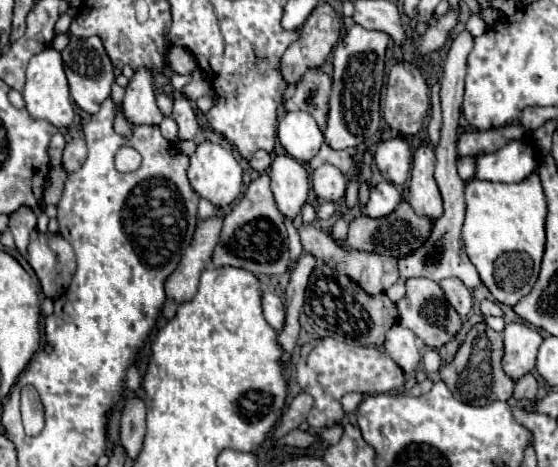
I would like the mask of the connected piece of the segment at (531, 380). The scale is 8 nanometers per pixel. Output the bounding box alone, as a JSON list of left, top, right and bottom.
[513,373,537,401]

